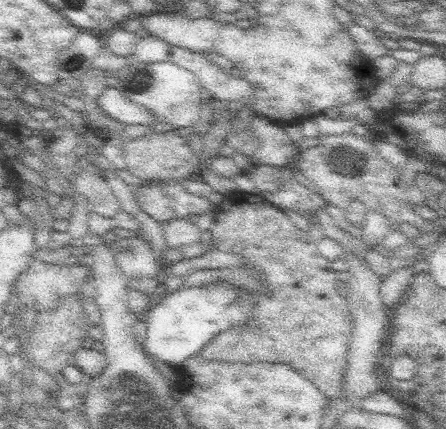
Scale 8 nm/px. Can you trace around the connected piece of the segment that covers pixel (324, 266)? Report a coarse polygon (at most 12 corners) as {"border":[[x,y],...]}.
{"border":[[261,193],[216,206],[211,243],[267,276],[211,362],[283,362],[343,398],[353,334],[318,243]]}

